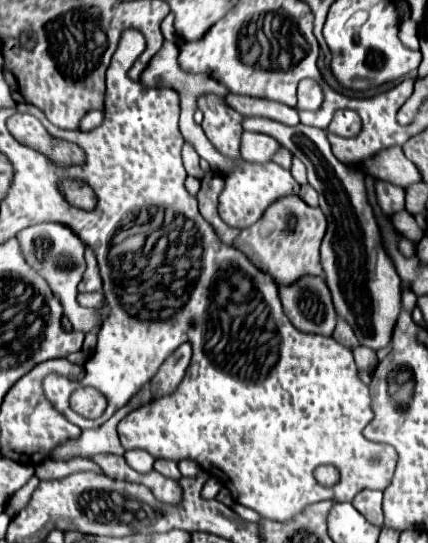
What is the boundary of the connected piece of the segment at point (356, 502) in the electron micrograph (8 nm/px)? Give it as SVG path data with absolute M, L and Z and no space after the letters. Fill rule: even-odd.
M379 490L358 493L353 501L353 506L373 525L381 527L383 525L383 511L381 511L381 499L383 493Z

